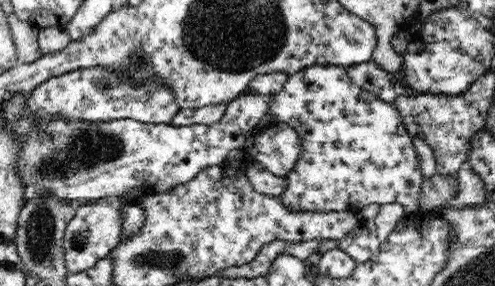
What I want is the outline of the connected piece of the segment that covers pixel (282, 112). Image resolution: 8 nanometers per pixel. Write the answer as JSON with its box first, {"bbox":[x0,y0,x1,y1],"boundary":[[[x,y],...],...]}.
{"bbox":[267,66,425,214],"boundary":[[[306,66],[305,70],[298,71],[298,73],[288,76],[288,80],[284,84],[284,87],[277,94],[275,94],[274,97],[267,104],[267,113],[270,113],[270,115],[276,115],[278,121],[284,122],[287,126],[290,126],[292,127],[292,129],[295,129],[299,136],[299,142],[302,143],[302,151],[299,154],[299,158],[295,160],[294,167],[291,168],[291,170],[287,172],[287,174],[284,176],[284,189],[283,192],[279,195],[279,201],[282,202],[282,205],[287,210],[290,210],[291,213],[309,213],[310,211],[321,211],[323,214],[326,214],[328,213],[328,211],[332,212],[348,211],[352,212],[353,214],[356,214],[358,211],[364,209],[365,207],[368,207],[369,205],[375,204],[383,206],[388,203],[402,204],[402,207],[404,208],[404,212],[406,214],[419,212],[420,209],[422,209],[418,203],[417,195],[421,190],[421,185],[425,177],[421,174],[419,168],[418,154],[416,153],[415,146],[413,145],[416,141],[414,141],[414,139],[412,139],[411,136],[404,129],[402,116],[399,114],[399,110],[394,106],[394,104],[382,101],[382,99],[380,99],[378,96],[375,96],[373,93],[370,93],[369,91],[362,89],[359,85],[352,83],[350,77],[348,77],[347,75],[346,68],[335,67],[335,66]]]}

